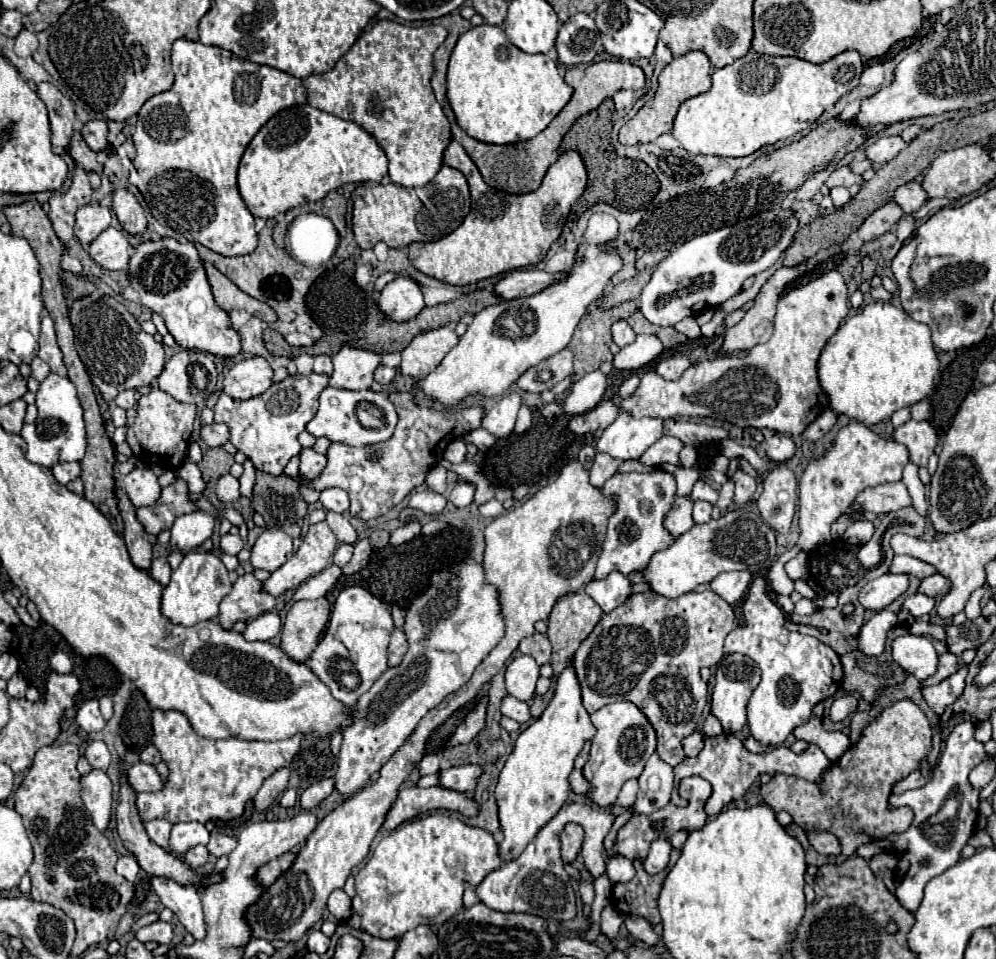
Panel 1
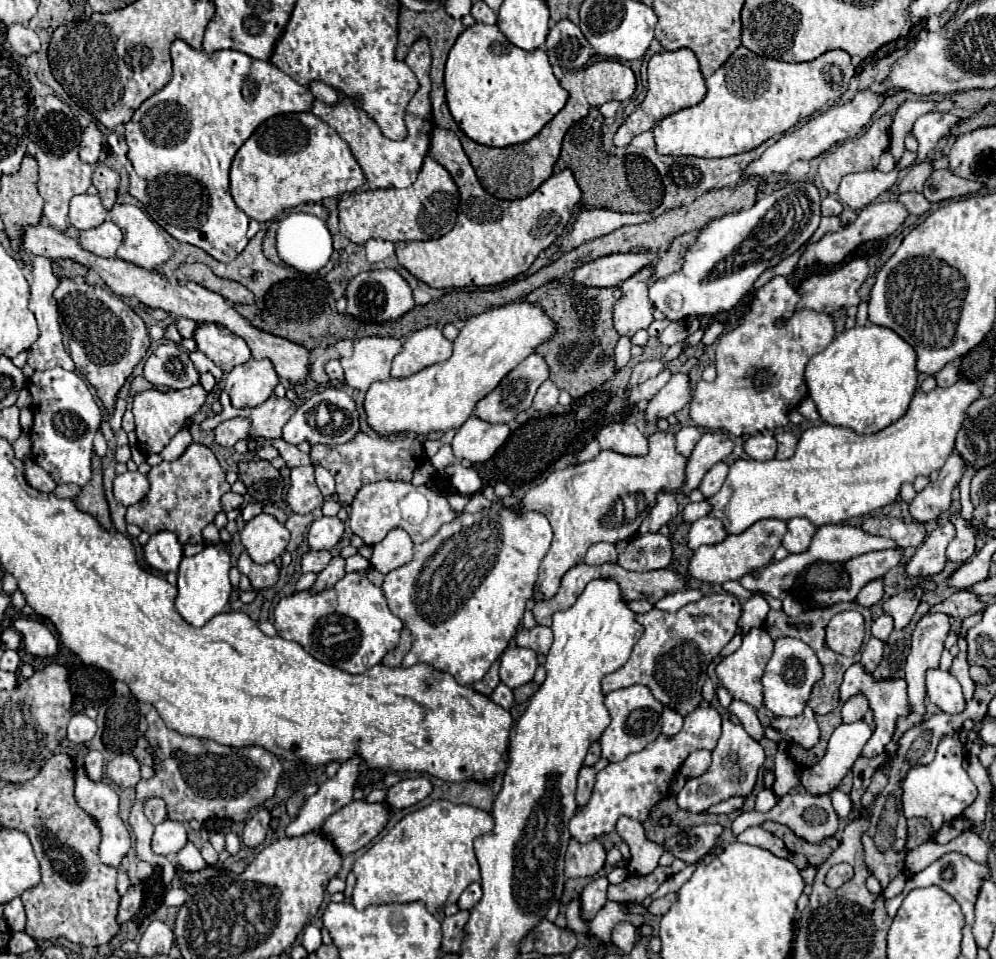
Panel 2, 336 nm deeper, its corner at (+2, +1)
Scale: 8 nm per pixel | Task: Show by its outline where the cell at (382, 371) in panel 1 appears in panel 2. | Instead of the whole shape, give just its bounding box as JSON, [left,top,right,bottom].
[363,303,555,435]

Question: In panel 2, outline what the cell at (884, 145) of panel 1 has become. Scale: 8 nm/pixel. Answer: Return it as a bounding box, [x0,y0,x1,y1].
[913,111,961,161]

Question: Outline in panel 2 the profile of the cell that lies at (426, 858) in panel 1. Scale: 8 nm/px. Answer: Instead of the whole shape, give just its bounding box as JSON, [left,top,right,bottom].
[353,801,493,915]

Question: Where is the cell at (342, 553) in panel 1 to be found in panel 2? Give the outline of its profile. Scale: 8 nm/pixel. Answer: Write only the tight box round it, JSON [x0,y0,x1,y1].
[301,551,331,573]

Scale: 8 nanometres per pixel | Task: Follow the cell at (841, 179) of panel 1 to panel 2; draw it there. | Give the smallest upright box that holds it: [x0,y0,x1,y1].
[819,113,893,193]

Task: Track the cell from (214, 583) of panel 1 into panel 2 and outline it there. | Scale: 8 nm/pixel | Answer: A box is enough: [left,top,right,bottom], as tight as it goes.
[175,545,231,627]

